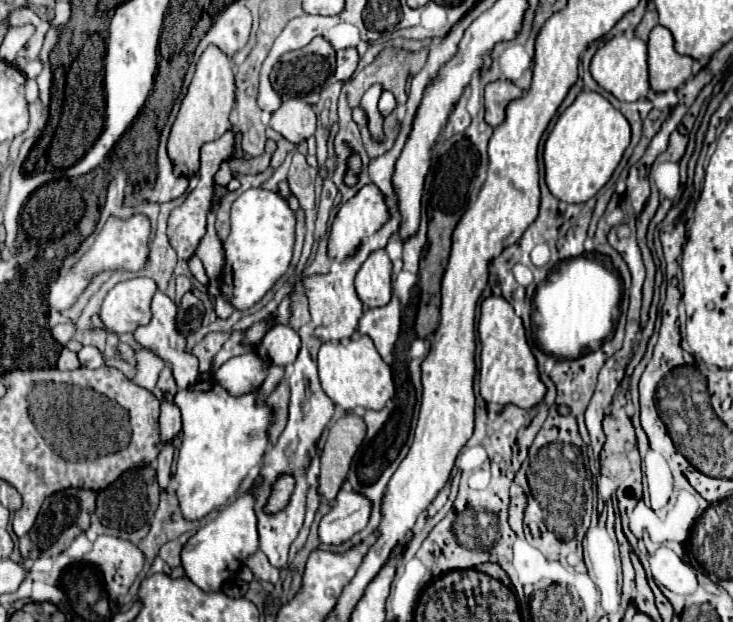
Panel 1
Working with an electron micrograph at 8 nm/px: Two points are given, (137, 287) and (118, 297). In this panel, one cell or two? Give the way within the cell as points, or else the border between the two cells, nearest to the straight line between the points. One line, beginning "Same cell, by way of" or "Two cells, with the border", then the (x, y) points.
Same cell, by way of (130, 298)

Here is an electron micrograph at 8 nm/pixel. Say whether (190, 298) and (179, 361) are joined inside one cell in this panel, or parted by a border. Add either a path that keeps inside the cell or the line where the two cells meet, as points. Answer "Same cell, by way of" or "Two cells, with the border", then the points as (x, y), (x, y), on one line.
Two cells, with the border (177, 302), (178, 308), (177, 315), (175, 318), (176, 329), (184, 337), (186, 337)

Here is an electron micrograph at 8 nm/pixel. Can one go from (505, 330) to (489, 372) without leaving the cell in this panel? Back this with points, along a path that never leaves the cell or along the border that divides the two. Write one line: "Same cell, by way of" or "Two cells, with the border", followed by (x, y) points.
Same cell, by way of (499, 367)

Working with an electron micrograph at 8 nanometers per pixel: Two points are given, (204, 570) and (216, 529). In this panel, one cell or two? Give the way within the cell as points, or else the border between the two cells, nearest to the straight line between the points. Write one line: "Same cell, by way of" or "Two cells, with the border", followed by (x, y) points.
Same cell, by way of (210, 552)

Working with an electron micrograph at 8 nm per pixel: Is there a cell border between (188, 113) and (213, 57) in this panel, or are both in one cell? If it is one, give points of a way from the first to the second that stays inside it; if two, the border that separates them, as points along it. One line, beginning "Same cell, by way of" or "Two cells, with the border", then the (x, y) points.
Same cell, by way of (211, 88)

